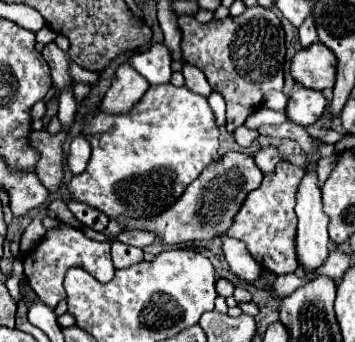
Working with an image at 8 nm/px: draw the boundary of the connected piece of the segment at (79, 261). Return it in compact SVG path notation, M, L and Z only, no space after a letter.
M64 223L60 227L48 229L44 239L30 251L30 285L36 291L38 299L50 309L56 309L56 305L64 299L64 293L60 293L60 277L64 277L68 269L80 267L88 271L92 277L96 277L100 283L108 283L116 271L110 259L110 243L92 241L82 233L82 229Z

